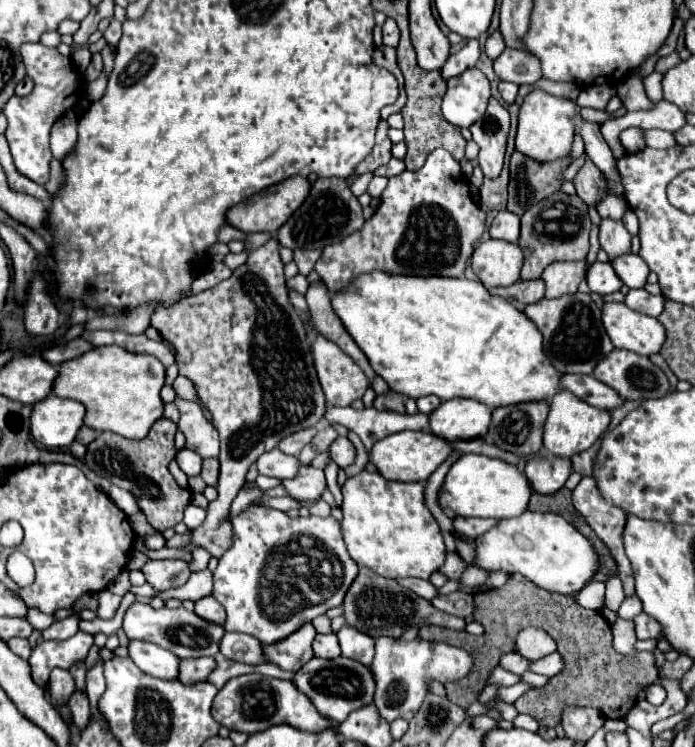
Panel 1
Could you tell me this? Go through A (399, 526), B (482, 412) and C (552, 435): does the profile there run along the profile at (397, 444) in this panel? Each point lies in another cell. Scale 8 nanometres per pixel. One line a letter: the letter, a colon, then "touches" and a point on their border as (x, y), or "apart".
A: touches (397, 480)
B: touches (439, 436)
C: apart

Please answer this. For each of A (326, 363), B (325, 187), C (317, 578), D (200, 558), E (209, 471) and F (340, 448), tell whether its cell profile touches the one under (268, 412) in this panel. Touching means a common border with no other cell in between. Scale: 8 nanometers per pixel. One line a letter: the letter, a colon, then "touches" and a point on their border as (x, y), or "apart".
A: touches (316, 372)
B: touches (277, 240)
C: touches (232, 538)
D: touches (204, 549)
E: touches (219, 471)
F: apart

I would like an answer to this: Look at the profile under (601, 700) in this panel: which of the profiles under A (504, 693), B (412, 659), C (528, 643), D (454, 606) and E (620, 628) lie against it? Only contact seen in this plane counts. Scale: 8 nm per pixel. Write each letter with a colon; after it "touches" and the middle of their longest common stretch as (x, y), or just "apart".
A: touches (522, 694)
B: touches (455, 646)
C: touches (536, 627)
D: touches (473, 604)
E: touches (615, 647)

